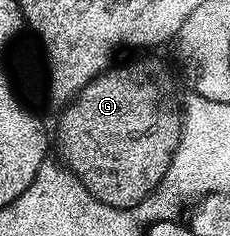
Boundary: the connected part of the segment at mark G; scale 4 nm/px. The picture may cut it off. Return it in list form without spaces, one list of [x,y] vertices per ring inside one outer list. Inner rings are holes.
[[[133,59],[130,63],[120,63],[95,77],[62,110],[65,112],[57,123],[55,151],[57,147],[61,154],[60,162],[72,175],[79,177],[91,197],[103,201],[103,205],[128,209],[137,207],[163,181],[181,140],[183,99],[177,96],[177,83],[167,64],[157,59],[145,59],[142,63]]]

